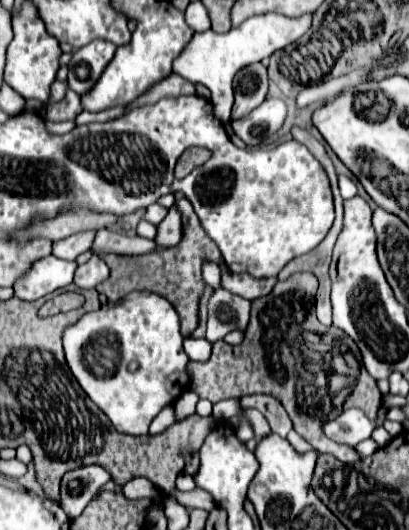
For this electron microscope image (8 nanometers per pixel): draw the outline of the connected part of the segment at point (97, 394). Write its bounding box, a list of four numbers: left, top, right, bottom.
[62,292,190,436]

